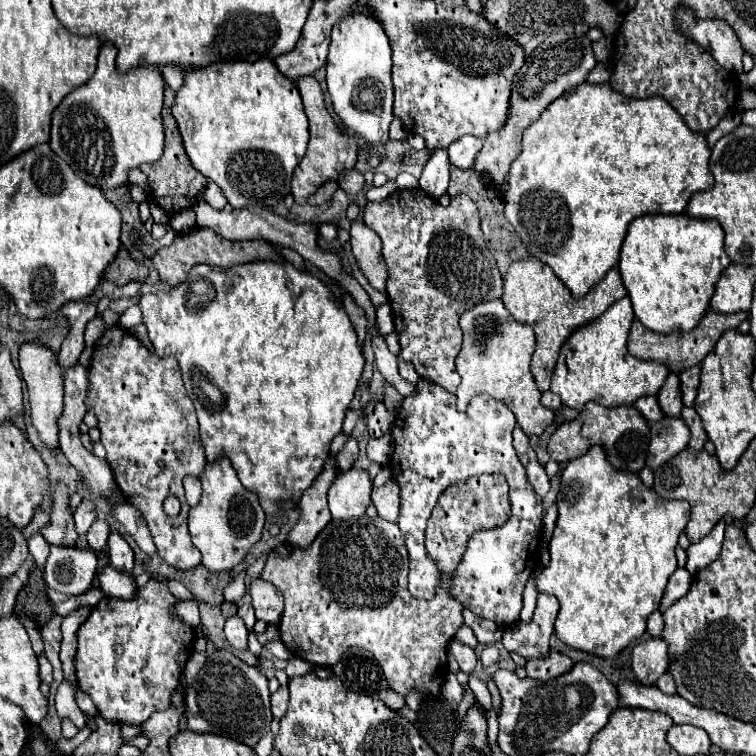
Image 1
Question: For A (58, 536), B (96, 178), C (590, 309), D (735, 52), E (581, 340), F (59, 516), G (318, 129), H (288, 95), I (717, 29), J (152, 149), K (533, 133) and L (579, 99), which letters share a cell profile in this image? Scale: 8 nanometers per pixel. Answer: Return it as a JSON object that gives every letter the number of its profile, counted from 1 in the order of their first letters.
{"A":1,"B":2,"C":3,"D":4,"E":5,"F":1,"G":6,"H":7,"I":4,"J":2,"K":8,"L":8}

